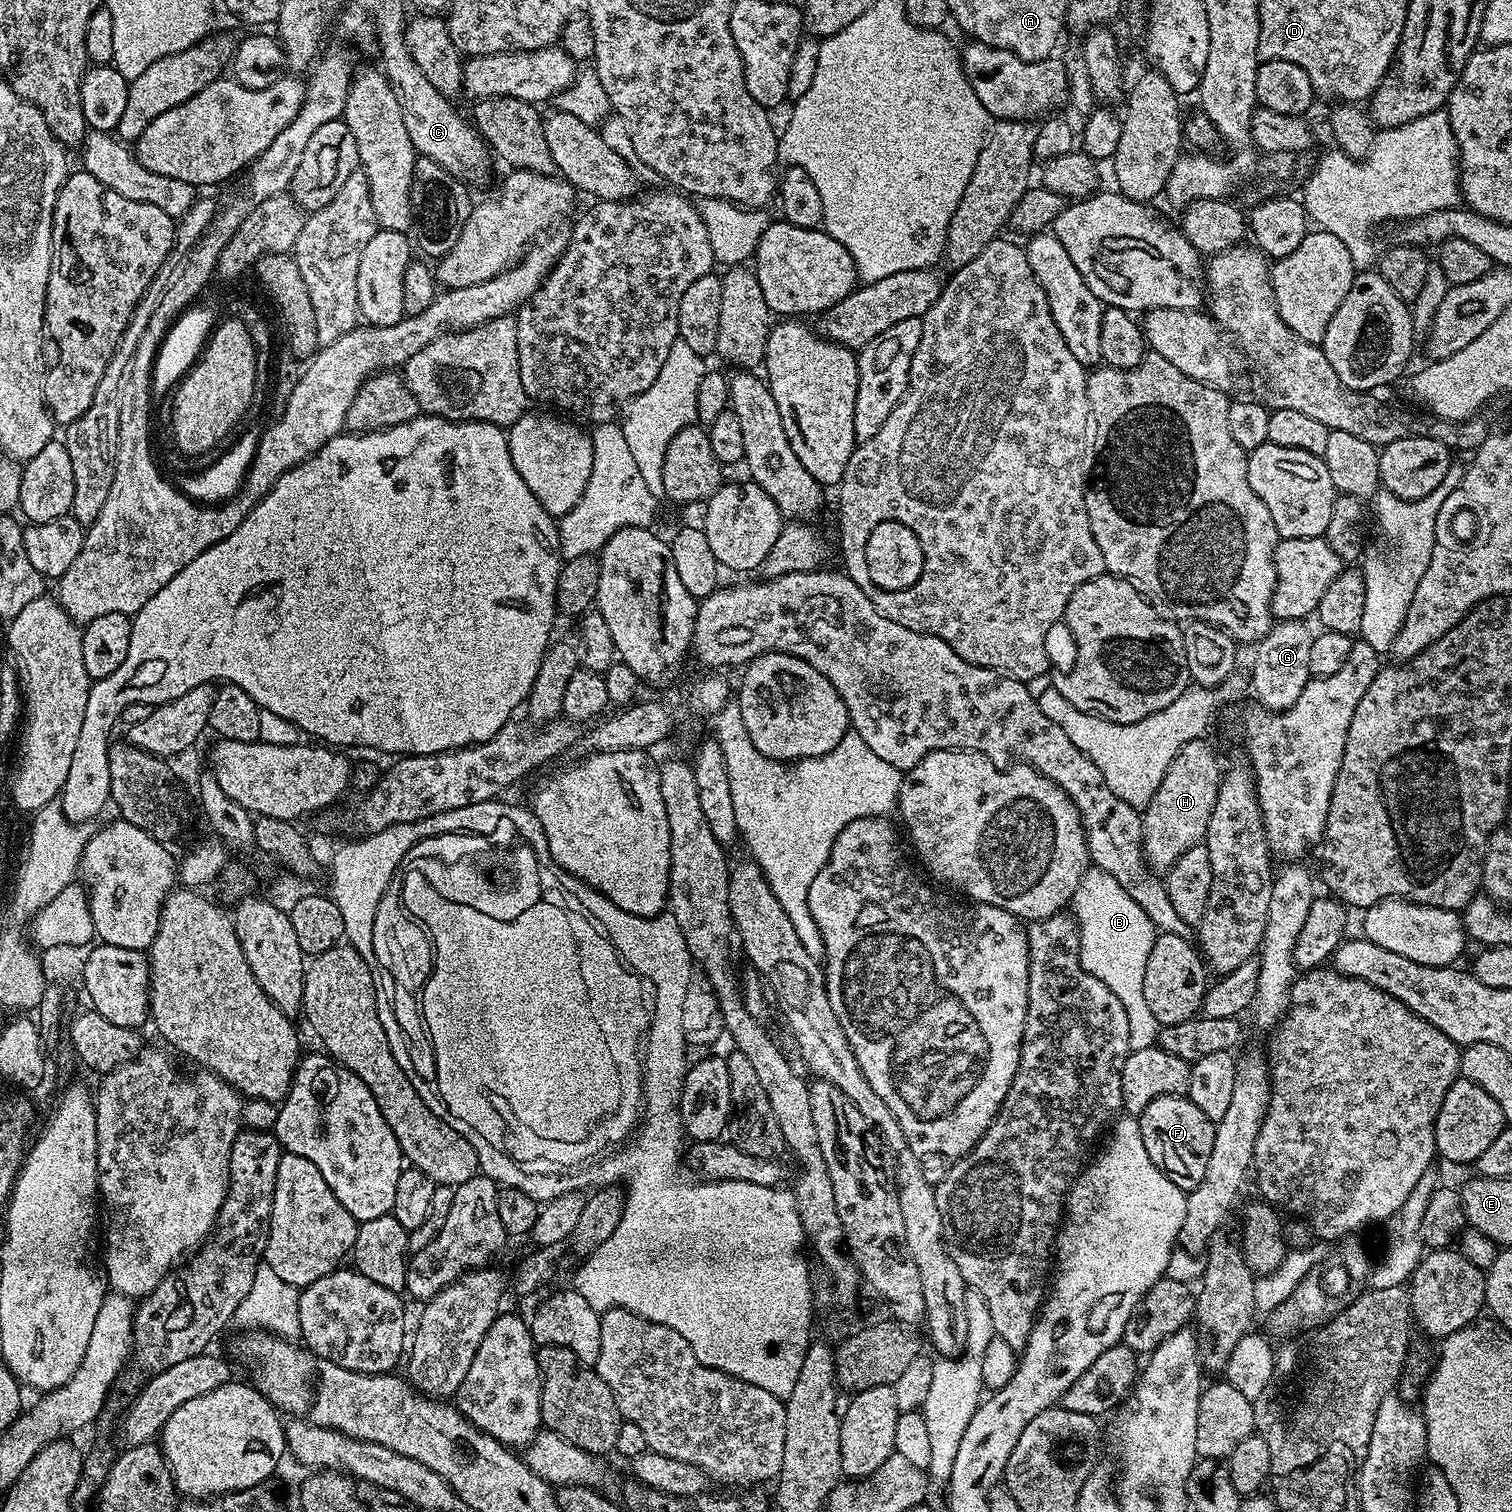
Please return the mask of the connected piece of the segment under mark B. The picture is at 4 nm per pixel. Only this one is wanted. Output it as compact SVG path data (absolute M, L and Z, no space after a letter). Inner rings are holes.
M1090 866L1082 874L1078 890L1074 890L1070 912L1080 927L1082 966L1094 974L1098 982L1106 982L1106 986L1114 990L1118 1002L1122 1002L1122 1010L1126 1010L1126 1018L1130 1018L1132 1051L1153 1047L1162 1026L1146 1003L1142 978L1146 974L1146 958L1150 958L1150 946L1154 946L1158 930L1150 922L1146 910L1142 910L1142 906L1138 906L1138 902L1134 902L1126 890L1122 890L1114 874L1106 874L1106 870Z

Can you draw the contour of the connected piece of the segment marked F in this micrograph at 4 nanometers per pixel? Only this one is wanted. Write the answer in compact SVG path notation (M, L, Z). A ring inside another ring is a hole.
M1184 1094L1154 1098L1154 1102L1150 1102L1150 1106L1146 1106L1146 1110L1138 1119L1142 1130L1142 1146L1146 1146L1146 1154L1150 1154L1150 1162L1154 1162L1154 1166L1158 1166L1158 1170L1162 1170L1162 1174L1166 1174L1166 1178L1170 1178L1170 1182L1174 1182L1174 1186L1185 1190L1196 1188L1198 1182L1202 1182L1202 1178L1206 1178L1210 1150L1214 1150L1216 1126L1213 1120L1206 1118L1206 1114L1202 1114L1202 1110L1198 1110L1198 1106L1194 1106L1194 1102L1190 1102L1187 1095Z

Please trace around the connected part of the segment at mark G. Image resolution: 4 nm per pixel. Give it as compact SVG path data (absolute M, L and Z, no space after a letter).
M1282 620L1273 623L1271 631L1255 645L1256 657L1252 660L1252 688L1256 691L1259 707L1269 712L1285 712L1298 700L1298 694L1308 685L1312 676L1310 670L1310 646L1312 645L1313 629L1307 628L1304 620Z

